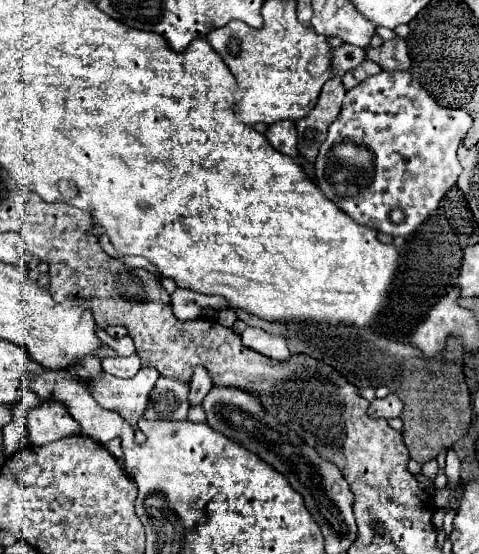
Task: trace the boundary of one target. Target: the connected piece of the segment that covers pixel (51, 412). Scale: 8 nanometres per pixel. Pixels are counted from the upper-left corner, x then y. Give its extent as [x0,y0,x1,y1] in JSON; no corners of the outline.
[27,402,81,446]

